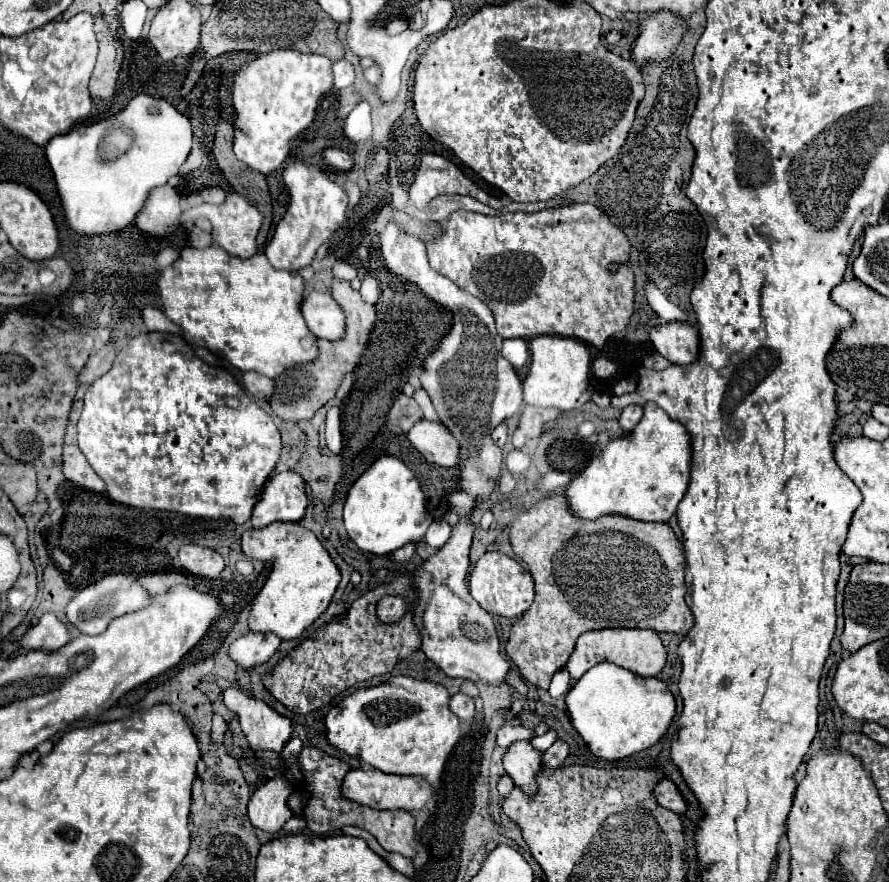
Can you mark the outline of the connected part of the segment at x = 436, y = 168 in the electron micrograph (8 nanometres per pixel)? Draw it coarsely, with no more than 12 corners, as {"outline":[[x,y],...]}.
{"outline":[[424,154],[408,188],[422,208],[440,194],[466,194],[502,208],[438,154]]}

